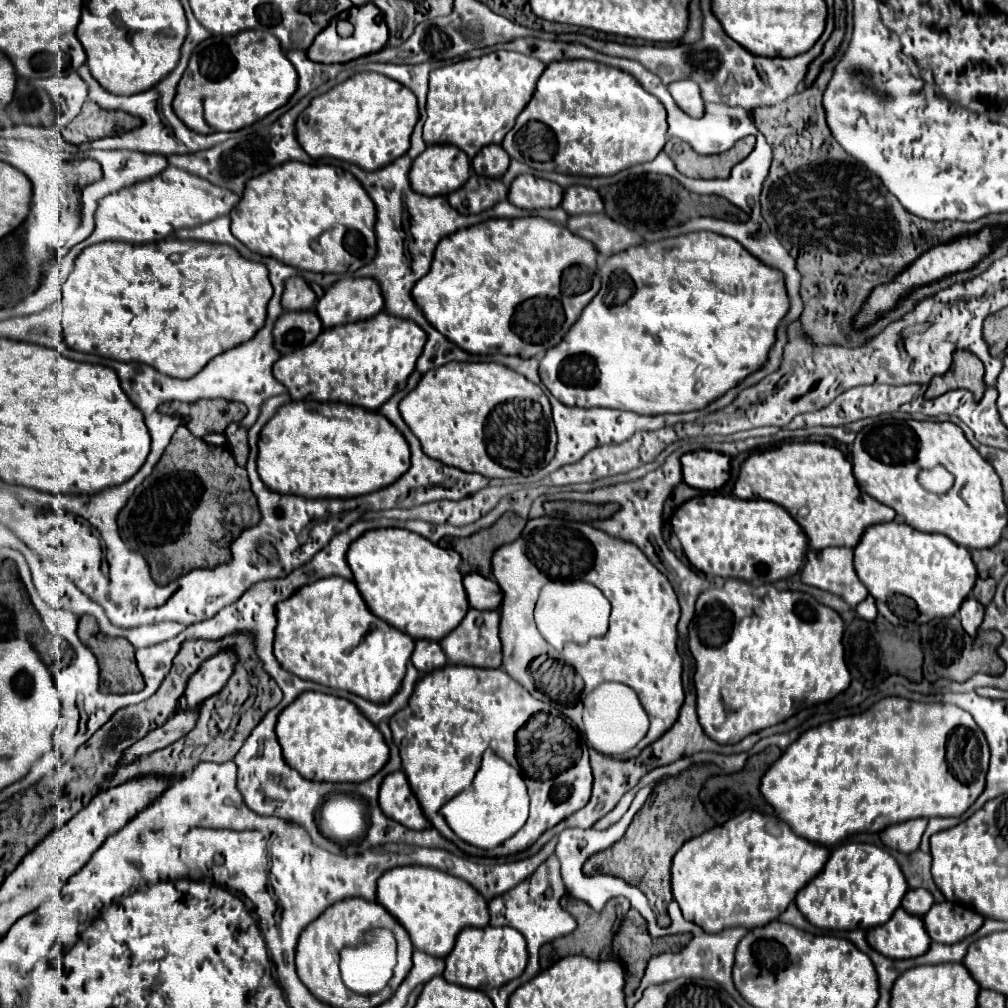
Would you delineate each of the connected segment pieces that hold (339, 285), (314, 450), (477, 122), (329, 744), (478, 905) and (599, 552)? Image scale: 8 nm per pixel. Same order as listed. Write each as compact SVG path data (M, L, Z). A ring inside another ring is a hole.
M342 278L334 282L316 304L324 326L358 322L384 308L380 284L374 278Z
M292 400L292 402L278 408L276 416L262 428L262 434L260 434L260 440L258 440L258 474L270 490L276 490L276 492L282 492L282 494L298 494L298 496L304 496L304 498L352 498L352 496L376 492L380 488L390 486L408 468L410 468L410 446L408 446L406 438L402 436L402 432L392 422L388 422L386 416L382 416L380 412L370 412L370 410L350 406L350 404L342 404L342 402L312 402L312 400L300 402L300 400Z
M508 50L436 68L430 76L426 104L426 144L454 144L470 158L488 144L502 144L506 132L514 126L516 116L530 102L544 68L544 62Z
M304 692L288 704L276 724L284 760L308 780L360 782L374 776L386 762L390 748L380 730L350 702L322 692Z
M426 866L392 868L380 878L376 900L408 930L414 948L446 958L464 928L484 928L490 922L486 900L464 880Z
M542 516L542 518L528 520L528 524L522 530L522 534L518 536L518 540L500 546L494 552L492 576L504 592L502 606L500 606L500 640L502 640L502 652L504 652L502 664L504 664L504 670L518 684L522 684L524 688L528 688L528 692L532 692L532 696L536 696L542 702L552 702L562 714L566 714L570 720L574 720L578 726L582 726L582 698L586 696L586 692L590 692L592 688L596 688L602 682L622 682L622 684L630 686L638 694L644 710L648 712L650 728L648 728L646 736L640 740L640 744L636 744L626 754L628 758L636 758L642 752L642 748L646 748L648 744L658 740L658 736L676 722L678 710L684 702L684 690L682 690L682 680L680 680L682 660L676 650L676 624L680 618L680 606L678 606L676 594L674 594L668 578L656 566L652 566L650 560L646 560L646 556L640 548L636 548L630 542L612 538L606 532L596 530L586 522ZM576 564L580 564L580 570L584 570L582 580L600 588L602 594L610 600L612 614L610 614L610 630L606 632L606 636L602 636L600 640L596 638L584 646L578 646L578 652L576 652L578 670L570 670L570 668L576 668L574 664L566 662L566 652L570 652L570 650L556 652L540 636L540 632L534 624L532 610L538 600L540 588L548 582L548 574L544 574L544 572L552 572L552 574L560 576L560 570L578 570Z

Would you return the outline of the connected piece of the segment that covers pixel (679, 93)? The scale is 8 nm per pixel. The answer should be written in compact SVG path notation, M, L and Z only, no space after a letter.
M680 80L680 82L672 82L668 86L672 98L676 100L676 104L690 116L700 118L704 116L704 100L702 100L702 92L700 86L694 80Z

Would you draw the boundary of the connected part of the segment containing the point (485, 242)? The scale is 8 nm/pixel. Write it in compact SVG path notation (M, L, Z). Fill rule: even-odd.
M542 216L492 218L462 228L440 240L430 272L422 276L412 296L432 326L472 354L516 354L532 358L562 342L580 312L600 290L598 250L592 242L572 234L568 226Z

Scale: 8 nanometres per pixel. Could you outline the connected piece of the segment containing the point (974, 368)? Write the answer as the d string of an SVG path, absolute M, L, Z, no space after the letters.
M956 350L952 356L950 374L954 376L954 382L938 382L938 384L948 384L948 386L936 386L936 382L930 382L926 396L936 398L938 394L942 394L946 390L966 388L974 394L976 400L980 400L980 396L984 394L984 380L982 380L984 366L976 354L972 354L968 350Z

